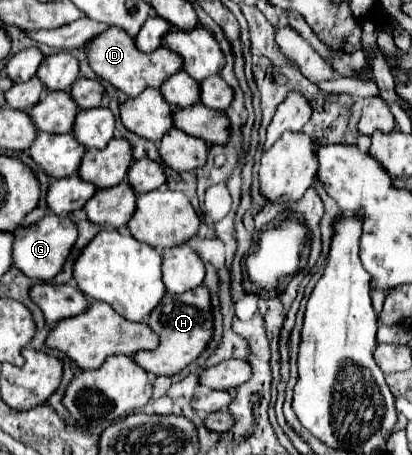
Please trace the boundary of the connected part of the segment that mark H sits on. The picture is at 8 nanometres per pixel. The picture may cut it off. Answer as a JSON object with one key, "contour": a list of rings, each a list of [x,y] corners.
{"contour":[[[205,285],[185,291],[181,295],[167,293],[149,317],[149,327],[159,335],[159,347],[153,351],[139,351],[135,361],[153,375],[175,375],[207,349],[213,337],[213,311],[211,293]]]}

